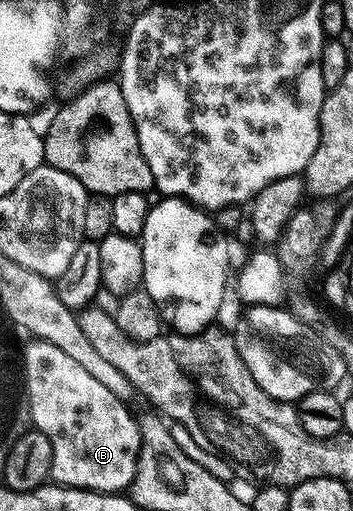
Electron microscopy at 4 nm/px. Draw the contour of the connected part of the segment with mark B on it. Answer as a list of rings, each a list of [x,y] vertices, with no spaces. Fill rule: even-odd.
[[[30,340],[21,357],[29,365],[31,420],[33,429],[44,432],[52,444],[50,477],[59,486],[95,490],[97,494],[117,494],[130,485],[132,467],[138,460],[140,432],[125,401],[117,399],[79,363],[52,343]]]

